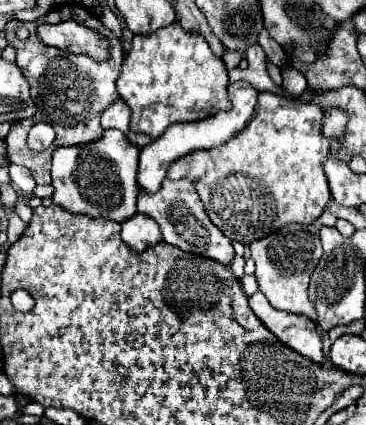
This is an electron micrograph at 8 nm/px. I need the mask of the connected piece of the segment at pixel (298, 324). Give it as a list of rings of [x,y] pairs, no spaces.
[[[256,291],[250,297],[250,307],[256,313],[256,317],[290,349],[300,353],[302,357],[308,357],[316,363],[324,361],[322,353],[322,339],[318,333],[318,327],[302,315],[286,313],[274,309],[262,291]]]

